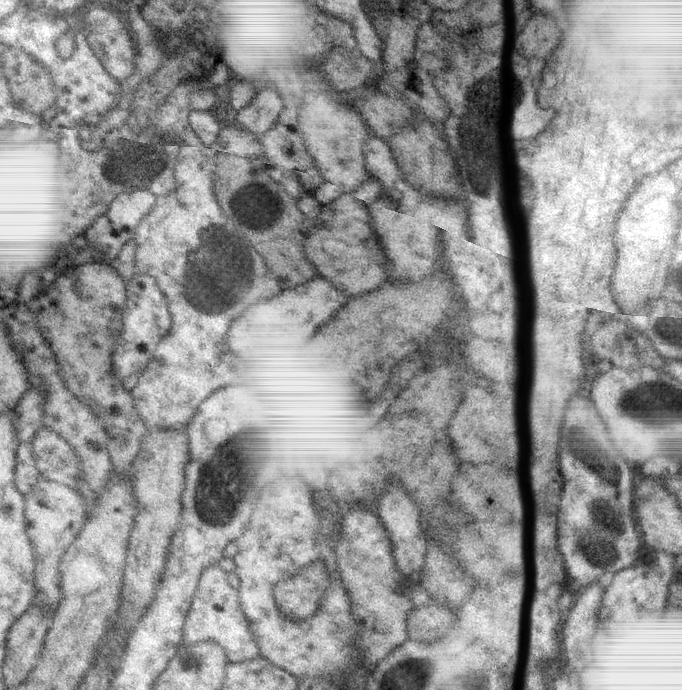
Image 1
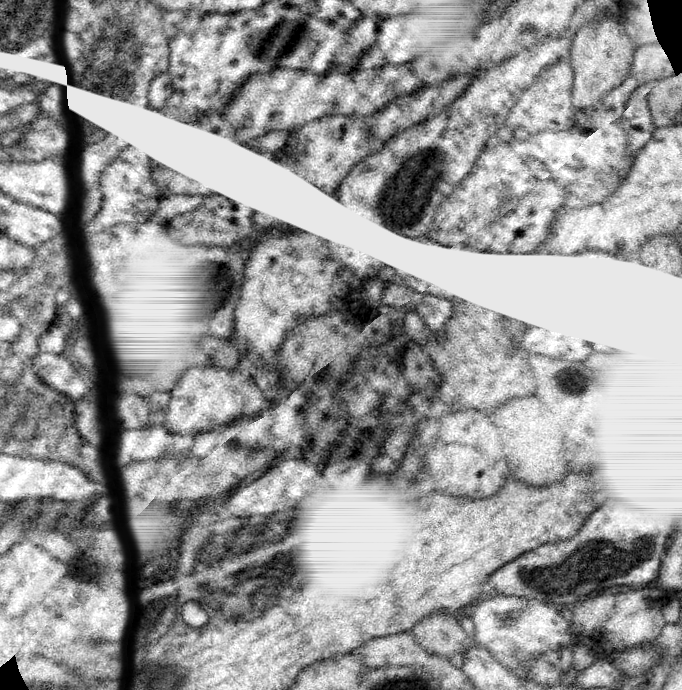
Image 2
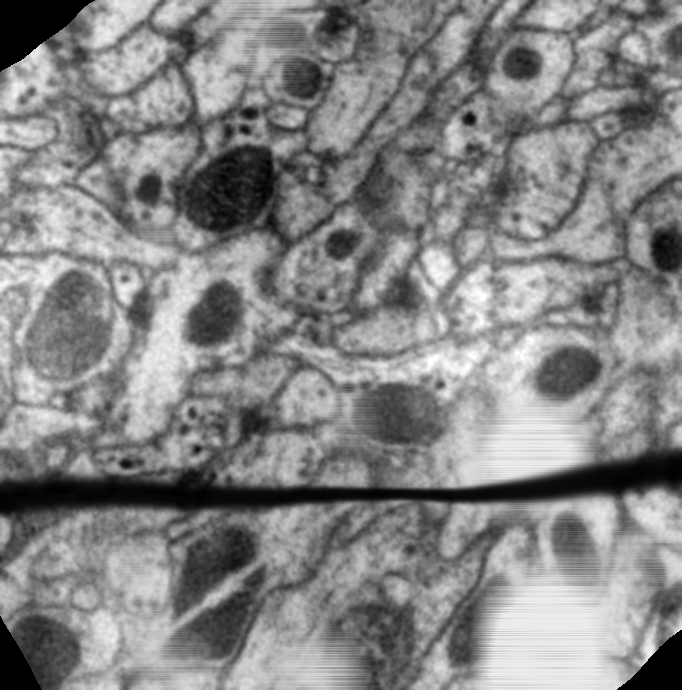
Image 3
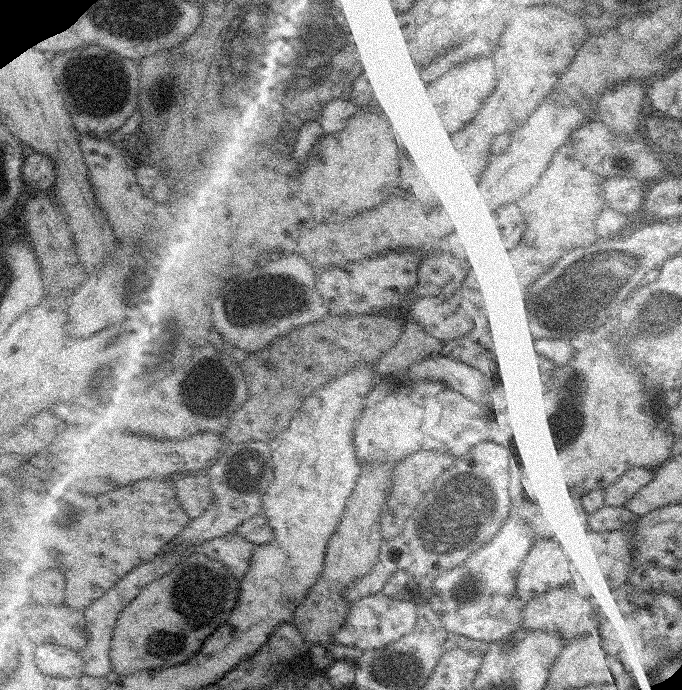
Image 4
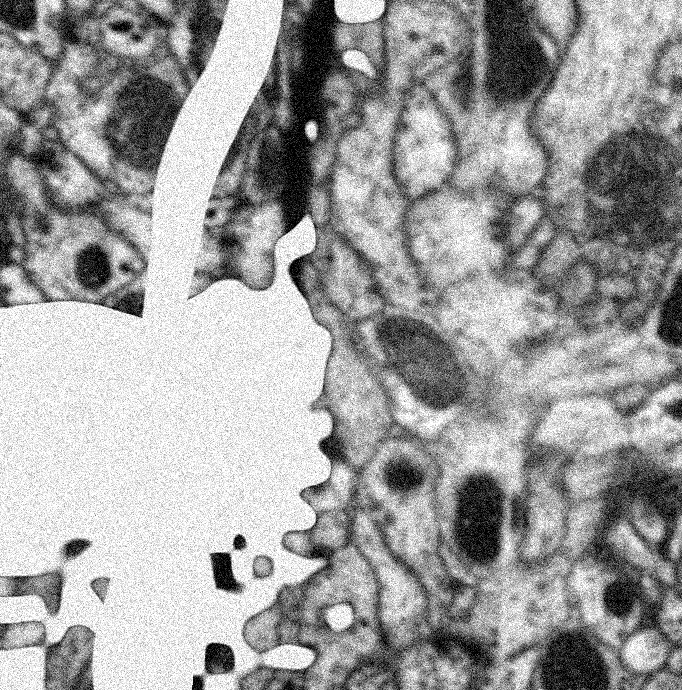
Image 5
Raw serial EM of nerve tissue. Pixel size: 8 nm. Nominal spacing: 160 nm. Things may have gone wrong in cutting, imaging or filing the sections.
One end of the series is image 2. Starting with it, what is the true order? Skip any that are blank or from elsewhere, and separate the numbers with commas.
2, 1, 3, 5, 4

